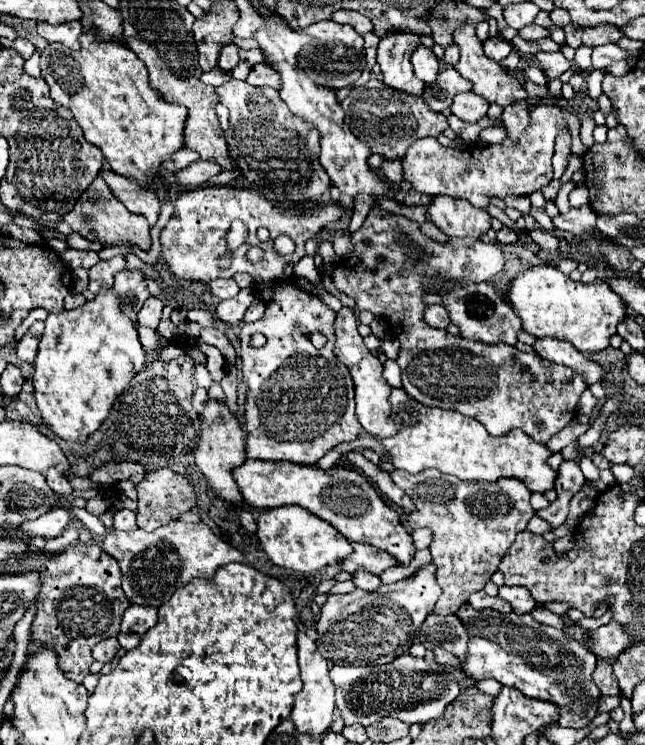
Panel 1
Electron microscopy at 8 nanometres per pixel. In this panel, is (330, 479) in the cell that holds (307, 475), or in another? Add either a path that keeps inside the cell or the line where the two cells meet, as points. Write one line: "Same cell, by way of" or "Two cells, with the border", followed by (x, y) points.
Same cell, by way of (319, 479)

